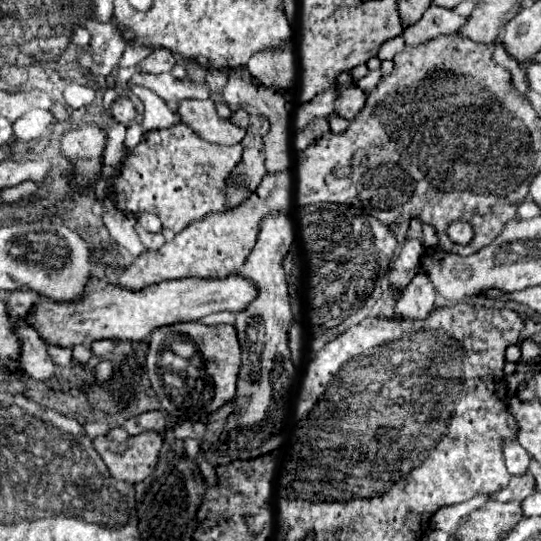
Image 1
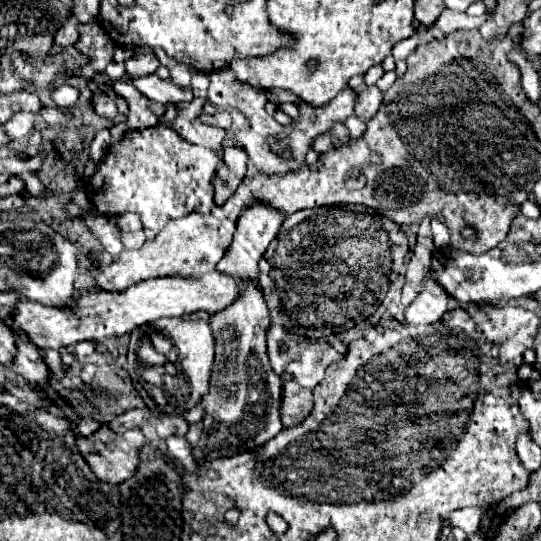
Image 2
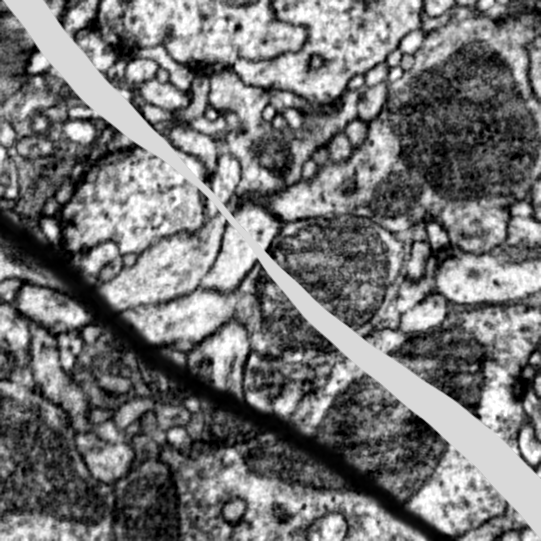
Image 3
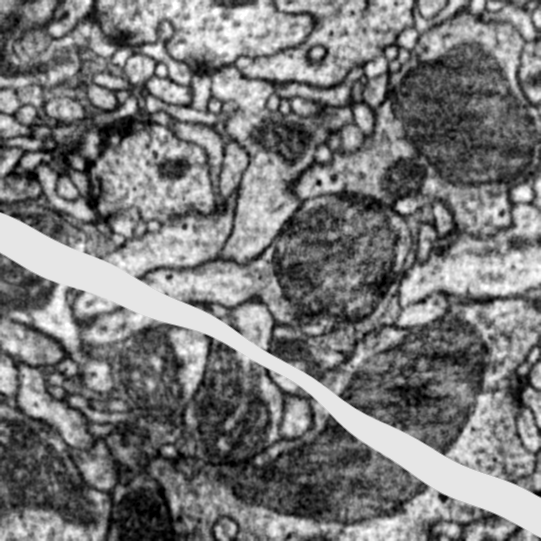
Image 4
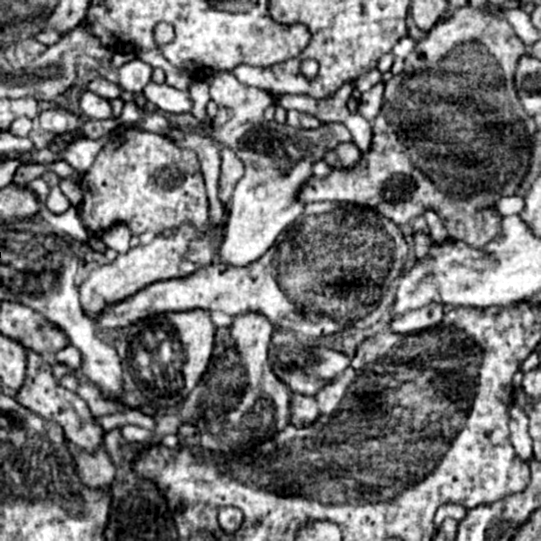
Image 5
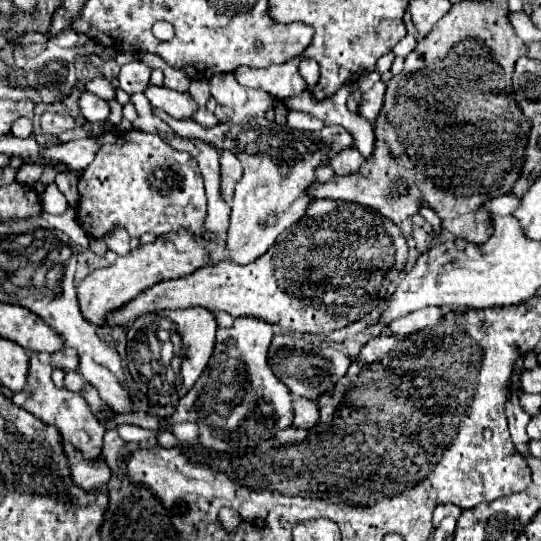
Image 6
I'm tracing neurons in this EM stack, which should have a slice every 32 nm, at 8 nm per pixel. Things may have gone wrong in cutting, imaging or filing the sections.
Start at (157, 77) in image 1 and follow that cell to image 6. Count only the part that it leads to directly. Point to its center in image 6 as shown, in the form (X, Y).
(180, 105)

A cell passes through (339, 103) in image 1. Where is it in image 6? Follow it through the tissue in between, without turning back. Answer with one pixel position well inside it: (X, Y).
(373, 101)

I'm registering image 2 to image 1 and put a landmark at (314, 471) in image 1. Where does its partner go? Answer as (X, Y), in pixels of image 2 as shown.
(334, 472)

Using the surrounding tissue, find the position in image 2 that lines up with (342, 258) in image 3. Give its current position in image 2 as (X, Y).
(349, 247)

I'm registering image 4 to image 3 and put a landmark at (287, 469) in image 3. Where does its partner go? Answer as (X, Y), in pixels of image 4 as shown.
(273, 496)

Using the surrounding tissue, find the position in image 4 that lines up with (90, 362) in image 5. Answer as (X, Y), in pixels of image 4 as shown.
(84, 374)

